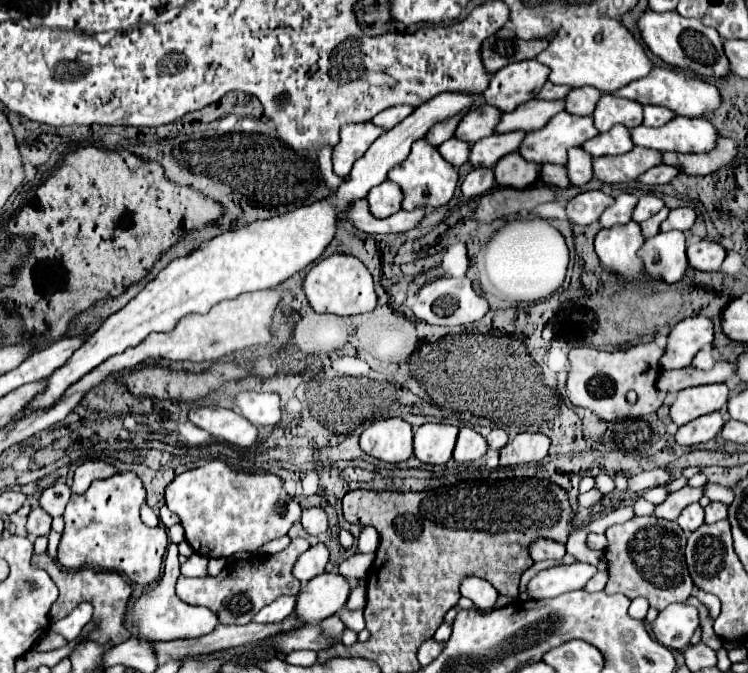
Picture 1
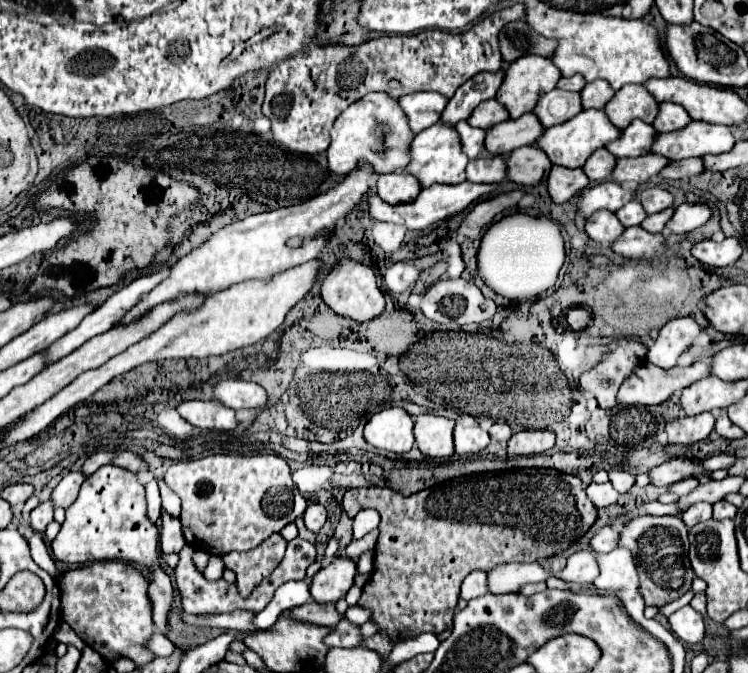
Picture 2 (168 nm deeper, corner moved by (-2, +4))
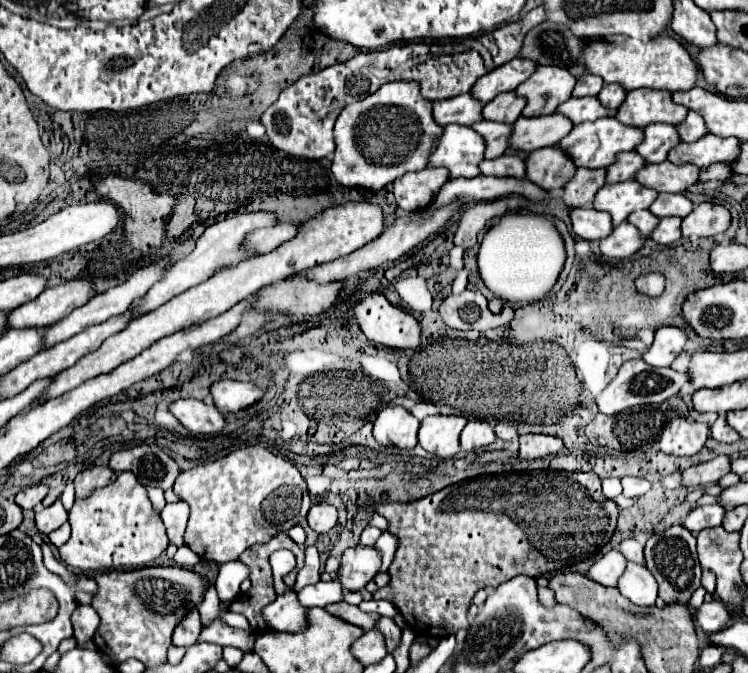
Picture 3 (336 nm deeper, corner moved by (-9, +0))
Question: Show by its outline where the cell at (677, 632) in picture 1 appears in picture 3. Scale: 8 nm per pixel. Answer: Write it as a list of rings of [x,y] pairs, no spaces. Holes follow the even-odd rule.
[[[713,599],[711,603],[703,603],[701,607],[695,609],[693,621],[699,631],[703,631],[705,635],[713,635],[727,627],[729,611],[725,609],[725,605],[721,605],[721,601]]]

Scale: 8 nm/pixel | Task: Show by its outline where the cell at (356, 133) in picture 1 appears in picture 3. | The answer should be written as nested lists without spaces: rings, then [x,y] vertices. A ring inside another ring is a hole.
[[[395,81],[341,111],[335,123],[337,149],[331,173],[345,187],[381,189],[407,171],[425,169],[439,137],[441,127],[433,121],[429,101],[419,95],[417,85]]]

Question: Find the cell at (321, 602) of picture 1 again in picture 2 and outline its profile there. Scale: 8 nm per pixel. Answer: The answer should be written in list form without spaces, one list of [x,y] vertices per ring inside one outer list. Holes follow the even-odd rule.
[[[336,557],[314,575],[310,585],[312,599],[318,603],[336,603],[354,585],[356,573],[356,561],[350,561],[350,557]]]

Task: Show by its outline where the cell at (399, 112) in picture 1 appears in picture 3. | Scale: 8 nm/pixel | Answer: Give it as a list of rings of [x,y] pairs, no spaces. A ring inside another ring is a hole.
[[[469,93],[461,95],[461,97],[451,97],[445,101],[433,101],[431,103],[433,109],[433,119],[437,125],[449,125],[449,123],[457,123],[457,125],[473,125],[473,121],[481,121],[481,103],[475,101]]]

